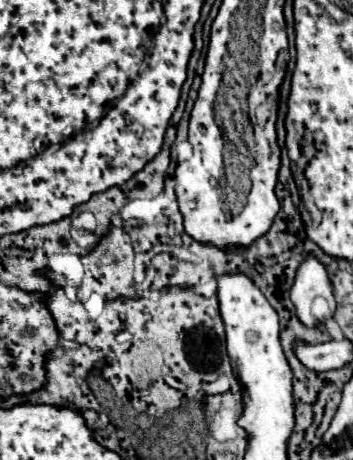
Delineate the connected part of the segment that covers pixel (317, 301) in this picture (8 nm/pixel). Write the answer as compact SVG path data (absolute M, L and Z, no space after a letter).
M312 253L306 255L296 271L290 299L296 307L298 319L308 327L318 325L326 317L332 317L336 309L334 289L326 265L320 263Z

